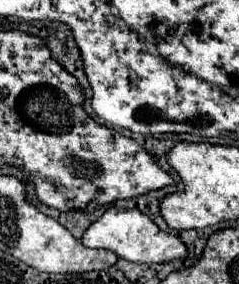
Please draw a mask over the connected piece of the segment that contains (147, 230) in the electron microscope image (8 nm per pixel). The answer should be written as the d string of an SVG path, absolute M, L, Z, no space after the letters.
M108 209L90 229L84 233L82 243L92 249L108 249L118 257L132 263L166 263L174 259L186 259L186 245L180 237L168 235L158 229L158 225L138 209Z

